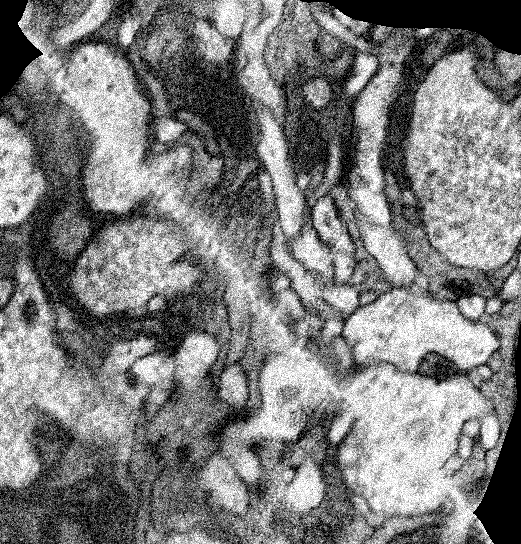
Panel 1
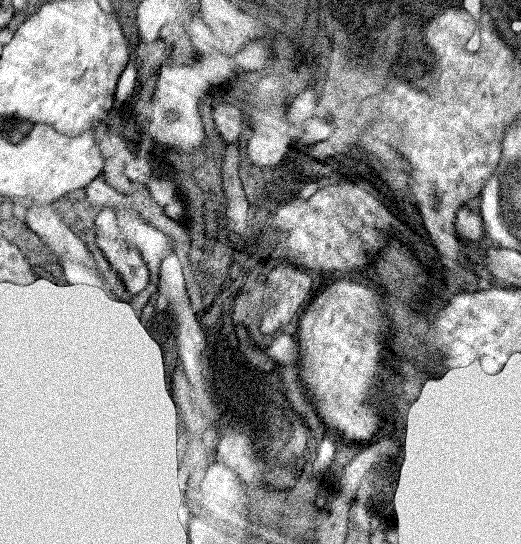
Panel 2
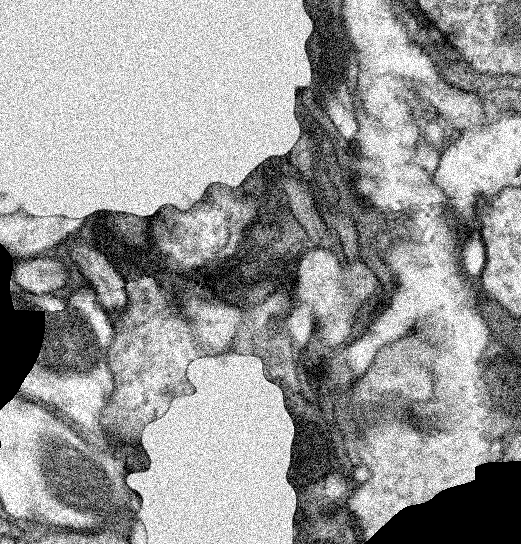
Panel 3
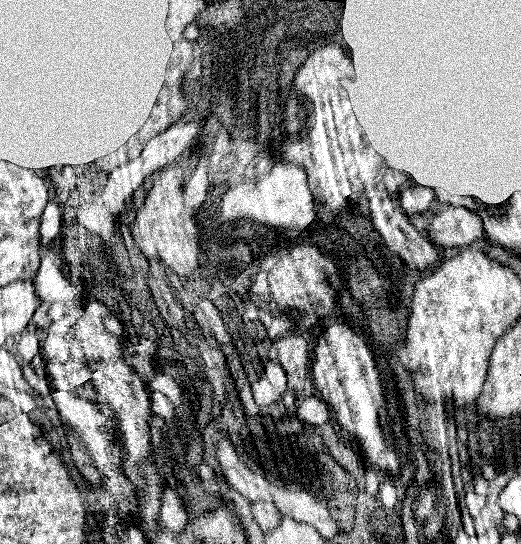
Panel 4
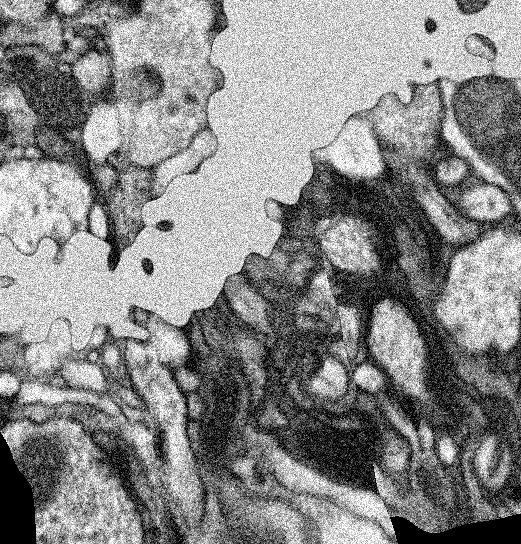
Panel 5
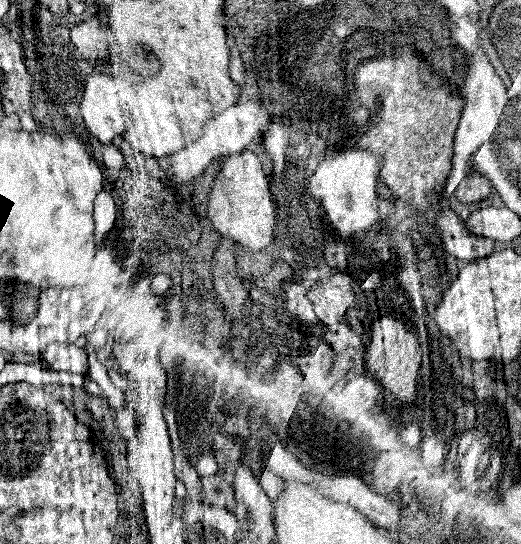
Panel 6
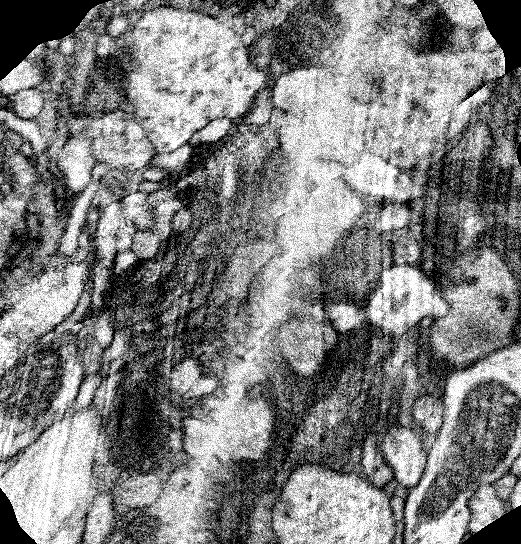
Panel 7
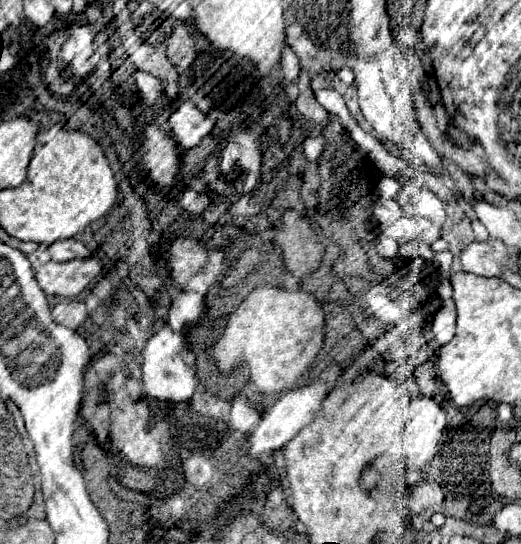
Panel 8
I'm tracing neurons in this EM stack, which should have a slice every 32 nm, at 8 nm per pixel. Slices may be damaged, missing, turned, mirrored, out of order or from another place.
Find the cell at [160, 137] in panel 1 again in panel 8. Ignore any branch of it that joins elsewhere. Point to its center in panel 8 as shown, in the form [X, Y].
[190, 128]

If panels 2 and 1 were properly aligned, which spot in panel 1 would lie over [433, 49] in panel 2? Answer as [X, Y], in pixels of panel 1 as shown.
[33, 450]

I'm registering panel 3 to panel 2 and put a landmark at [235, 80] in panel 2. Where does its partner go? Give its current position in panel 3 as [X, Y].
[369, 324]

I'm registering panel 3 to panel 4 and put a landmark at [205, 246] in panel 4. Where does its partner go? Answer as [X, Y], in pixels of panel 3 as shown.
[286, 279]

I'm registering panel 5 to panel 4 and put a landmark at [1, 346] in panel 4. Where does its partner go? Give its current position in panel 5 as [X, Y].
[88, 360]

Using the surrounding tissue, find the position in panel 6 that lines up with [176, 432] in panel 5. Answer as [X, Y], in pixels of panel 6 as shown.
[154, 414]

